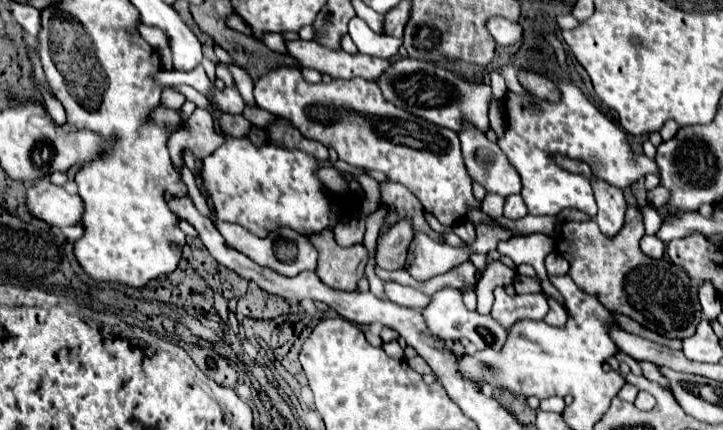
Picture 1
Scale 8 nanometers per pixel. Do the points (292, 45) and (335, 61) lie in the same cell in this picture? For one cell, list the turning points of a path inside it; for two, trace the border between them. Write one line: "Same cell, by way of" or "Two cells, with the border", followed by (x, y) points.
Same cell, by way of (313, 55)

